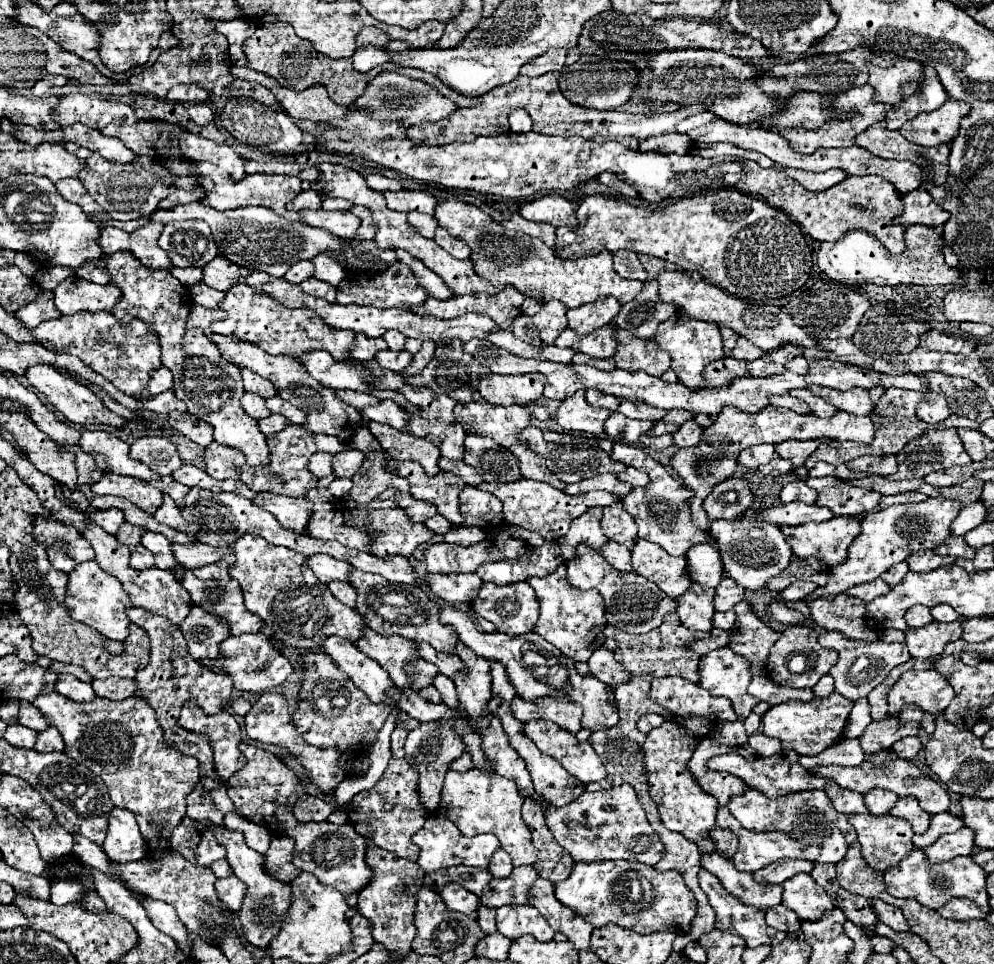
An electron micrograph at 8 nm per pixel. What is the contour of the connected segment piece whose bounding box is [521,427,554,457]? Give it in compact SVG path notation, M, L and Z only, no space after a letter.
M527 427L527 431L523 431L523 437L521 439L527 441L529 449L533 449L535 453L539 453L543 457L546 457L554 447L545 441L543 431L539 431L537 427Z

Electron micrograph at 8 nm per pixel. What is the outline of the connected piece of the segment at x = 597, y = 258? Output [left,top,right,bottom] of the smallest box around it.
[435,199,643,307]

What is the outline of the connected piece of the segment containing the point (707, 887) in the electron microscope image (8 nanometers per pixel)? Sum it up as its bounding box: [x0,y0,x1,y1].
[699,869,785,947]

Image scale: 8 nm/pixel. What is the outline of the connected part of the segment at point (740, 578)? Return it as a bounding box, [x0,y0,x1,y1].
[711,509,793,591]

